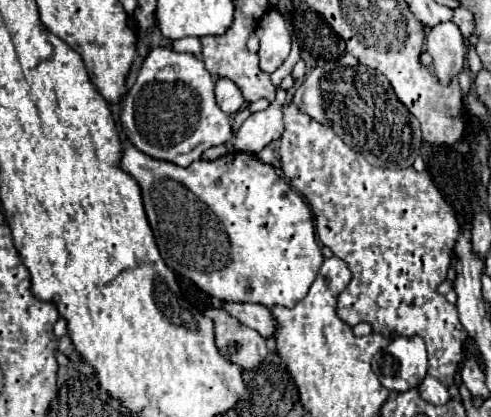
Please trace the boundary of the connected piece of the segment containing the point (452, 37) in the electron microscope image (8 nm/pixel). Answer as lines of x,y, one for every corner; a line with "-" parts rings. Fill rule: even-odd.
453,21
439,23
429,29
429,39
425,39
425,49
429,41
429,55
433,57
435,75
439,81
447,83
453,75
457,75
467,57
467,45
459,27

